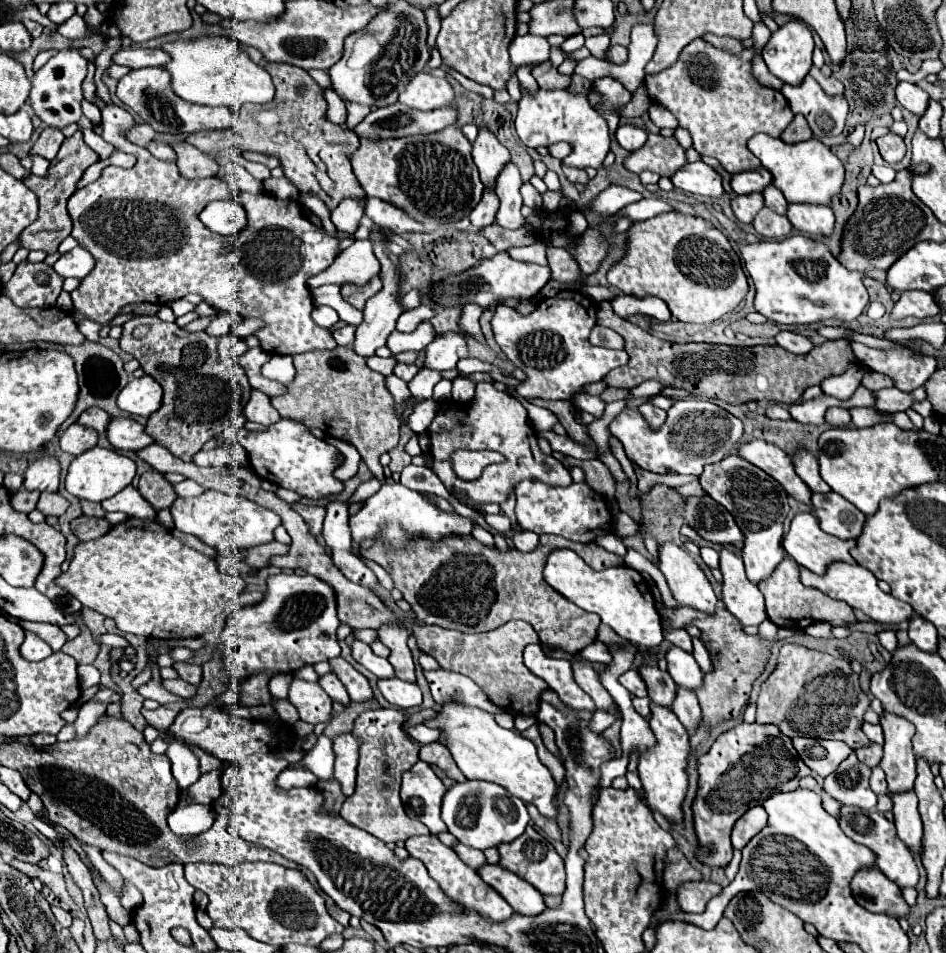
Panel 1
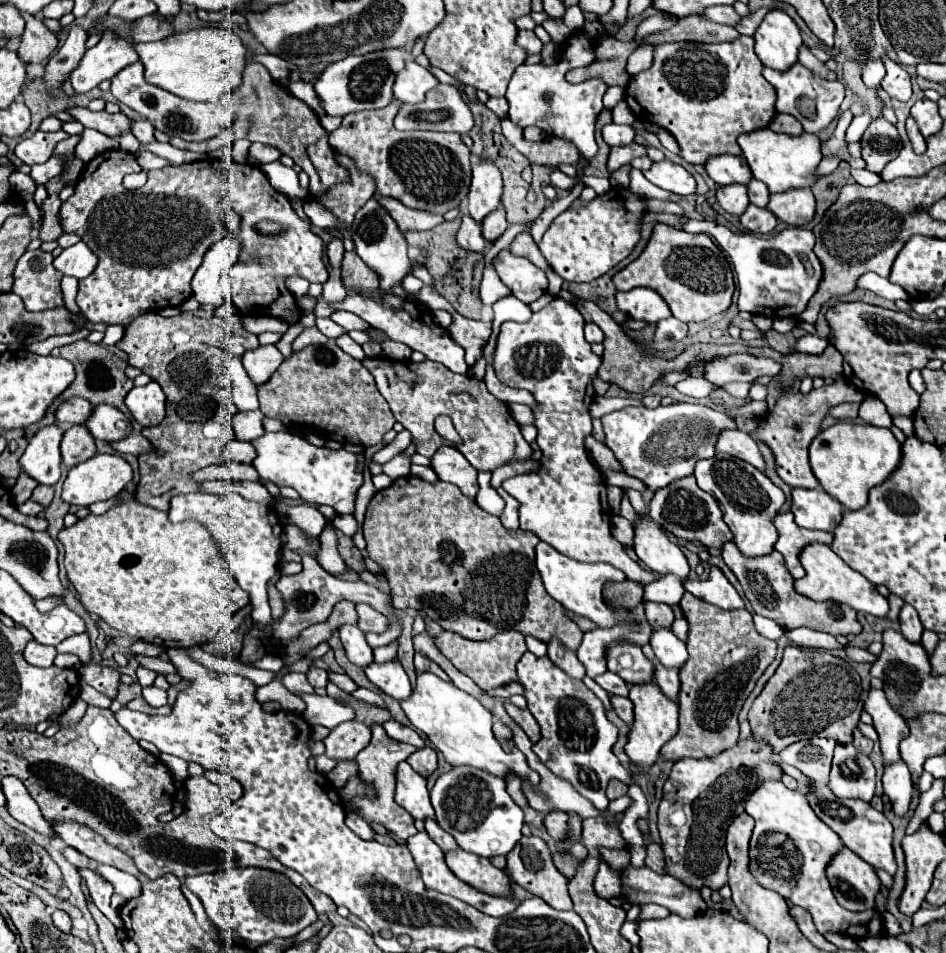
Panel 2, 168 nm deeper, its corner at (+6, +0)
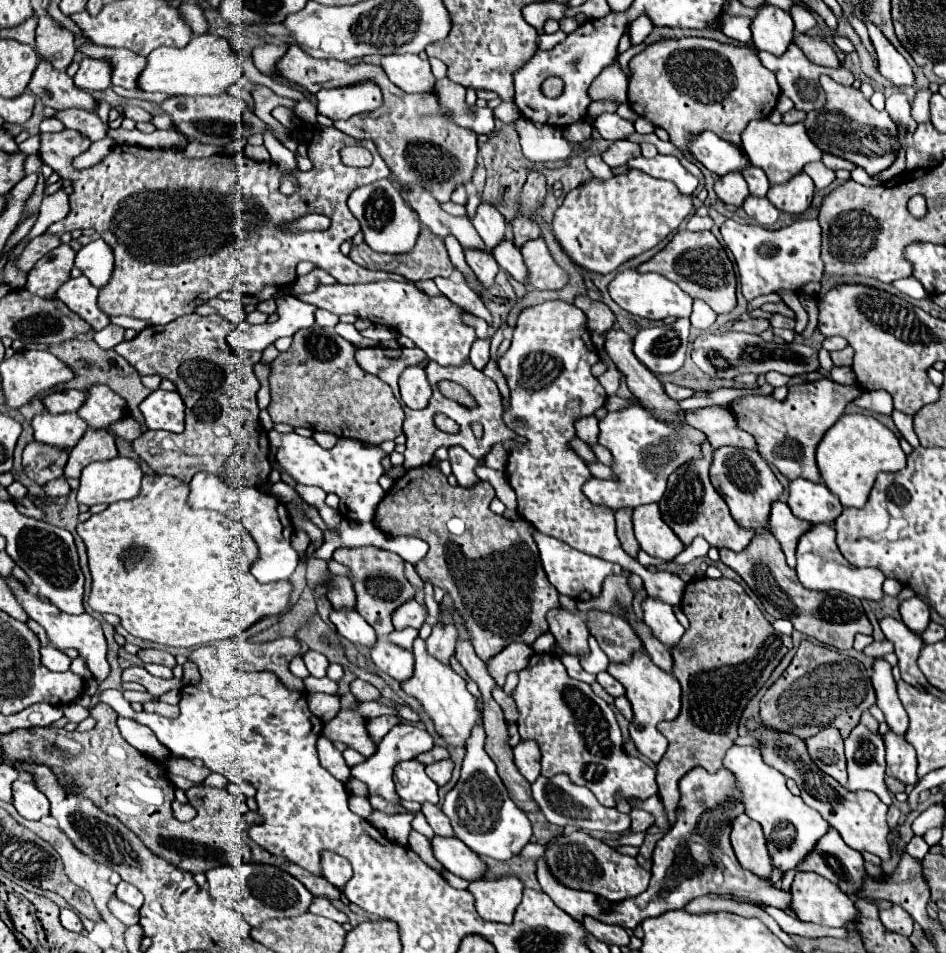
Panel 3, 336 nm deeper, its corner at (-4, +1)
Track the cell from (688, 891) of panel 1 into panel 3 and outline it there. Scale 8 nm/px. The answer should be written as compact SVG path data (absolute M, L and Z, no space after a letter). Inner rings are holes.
M582 830L572 834L558 834L546 846L544 860L548 862L548 870L552 872L552 876L556 876L556 880L560 880L560 884L564 884L566 888L598 894L608 902L620 902L638 896L648 888L650 882L650 872L640 868L636 858L620 854L604 842L584 834Z

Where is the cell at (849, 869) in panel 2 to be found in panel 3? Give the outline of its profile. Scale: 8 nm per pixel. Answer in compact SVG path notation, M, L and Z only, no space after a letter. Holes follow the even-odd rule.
M828 828L828 832L816 842L816 848L812 848L794 870L783 876L781 885L785 887L786 882L788 888L795 874L801 871L816 872L828 878L850 896L860 890L866 876L862 854L848 848L834 828Z

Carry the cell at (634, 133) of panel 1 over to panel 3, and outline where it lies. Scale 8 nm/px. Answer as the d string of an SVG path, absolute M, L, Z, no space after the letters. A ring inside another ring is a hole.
M610 112L600 114L600 116L592 122L592 126L598 130L598 134L600 134L602 138L612 140L612 142L614 142L614 140L622 140L622 138L626 138L628 134L634 132L634 124L632 124L632 122L620 118L618 114L610 114Z

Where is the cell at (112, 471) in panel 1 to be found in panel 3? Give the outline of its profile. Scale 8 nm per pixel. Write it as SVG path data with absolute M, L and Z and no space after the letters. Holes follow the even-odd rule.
M118 456L108 462L94 462L82 470L76 498L88 506L132 500L140 494L142 476L138 462L132 458Z

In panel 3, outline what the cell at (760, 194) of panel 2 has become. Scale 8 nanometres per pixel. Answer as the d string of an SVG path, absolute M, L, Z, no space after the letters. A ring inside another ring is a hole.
M748 166L748 168L744 168L742 176L744 176L746 184L748 184L750 194L754 194L754 196L766 196L766 192L768 192L768 188L770 188L770 182L768 182L766 174L764 174L760 168Z

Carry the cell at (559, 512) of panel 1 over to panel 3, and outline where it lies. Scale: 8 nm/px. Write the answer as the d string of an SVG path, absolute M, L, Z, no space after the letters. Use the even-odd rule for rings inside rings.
M544 302L520 314L512 344L498 362L510 388L510 408L504 410L504 422L518 436L526 438L524 444L510 450L506 478L516 492L518 514L536 530L580 552L620 564L642 578L648 596L658 596L676 606L686 584L672 572L650 572L628 556L616 536L614 512L588 502L582 492L582 484L592 474L584 460L568 448L568 442L576 436L574 420L592 416L606 402L606 390L590 372L596 362L598 352L590 340L584 312L574 304Z

